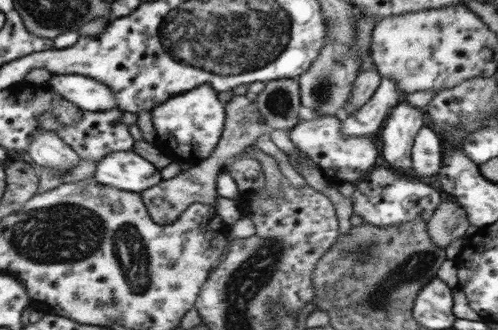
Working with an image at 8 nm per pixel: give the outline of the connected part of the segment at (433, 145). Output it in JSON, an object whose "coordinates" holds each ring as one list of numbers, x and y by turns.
{"coordinates":[[430,126,422,127,415,136,411,161,416,178,436,176,441,168,444,141]]}

